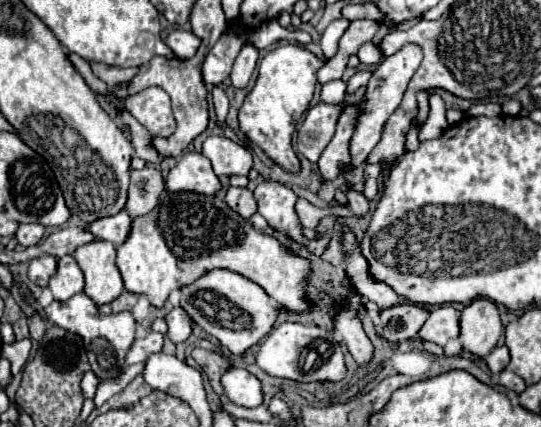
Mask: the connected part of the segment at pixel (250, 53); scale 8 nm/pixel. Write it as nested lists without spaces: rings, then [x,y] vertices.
[[[248,41],[242,45],[236,61],[234,61],[234,69],[230,73],[230,79],[232,79],[232,85],[242,89],[248,85],[250,77],[252,77],[252,71],[256,67],[256,61],[258,61],[258,49]]]

